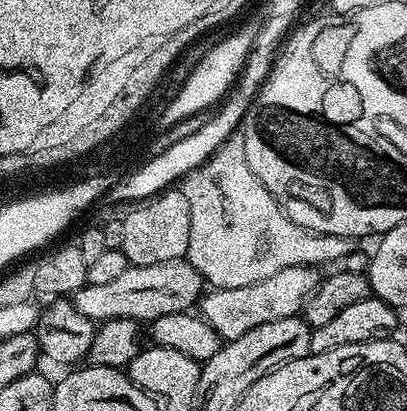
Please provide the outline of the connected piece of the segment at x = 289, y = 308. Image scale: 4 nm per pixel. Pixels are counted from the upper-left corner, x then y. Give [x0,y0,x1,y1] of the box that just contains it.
[200,265,319,341]

